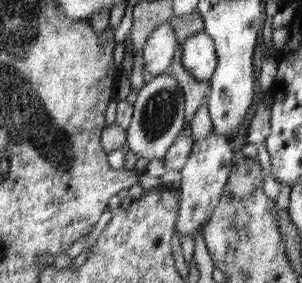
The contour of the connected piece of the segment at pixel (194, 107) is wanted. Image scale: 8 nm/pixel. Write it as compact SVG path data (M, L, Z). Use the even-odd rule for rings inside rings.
M180 43L177 44L176 55L174 55L174 63L172 63L172 71L170 75L178 81L178 85L183 93L185 100L185 123L188 129L194 114L202 105L202 100L209 97L209 84L194 79L188 69L182 65L182 53L180 53Z

